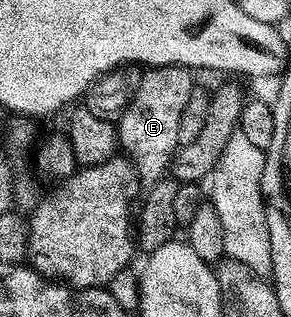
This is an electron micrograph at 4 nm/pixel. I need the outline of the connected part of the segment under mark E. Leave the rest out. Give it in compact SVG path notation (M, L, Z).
M160 67L150 69L142 76L138 91L122 118L116 124L118 141L125 158L134 167L135 176L149 185L167 174L171 159L178 150L180 113L188 105L188 97L196 90L196 83L184 67Z

